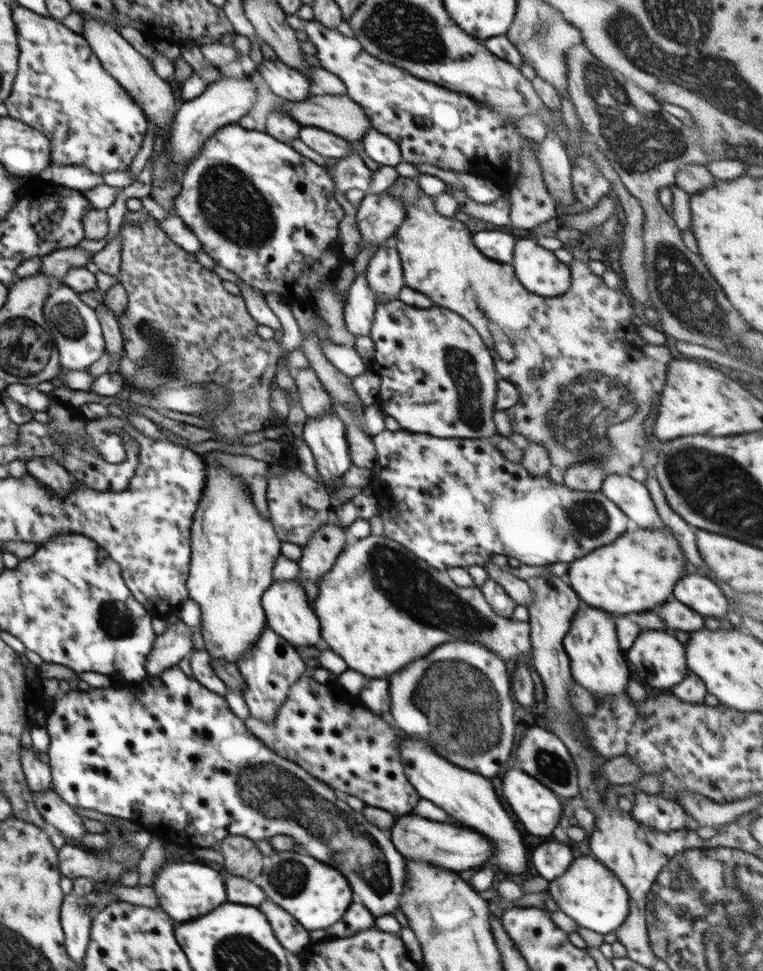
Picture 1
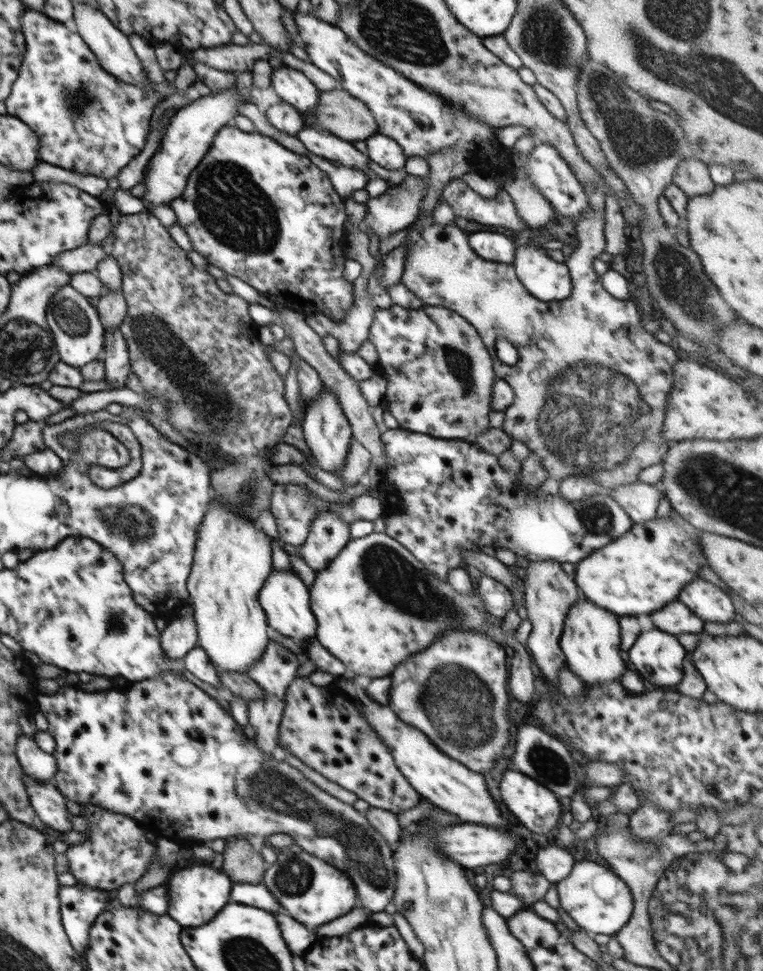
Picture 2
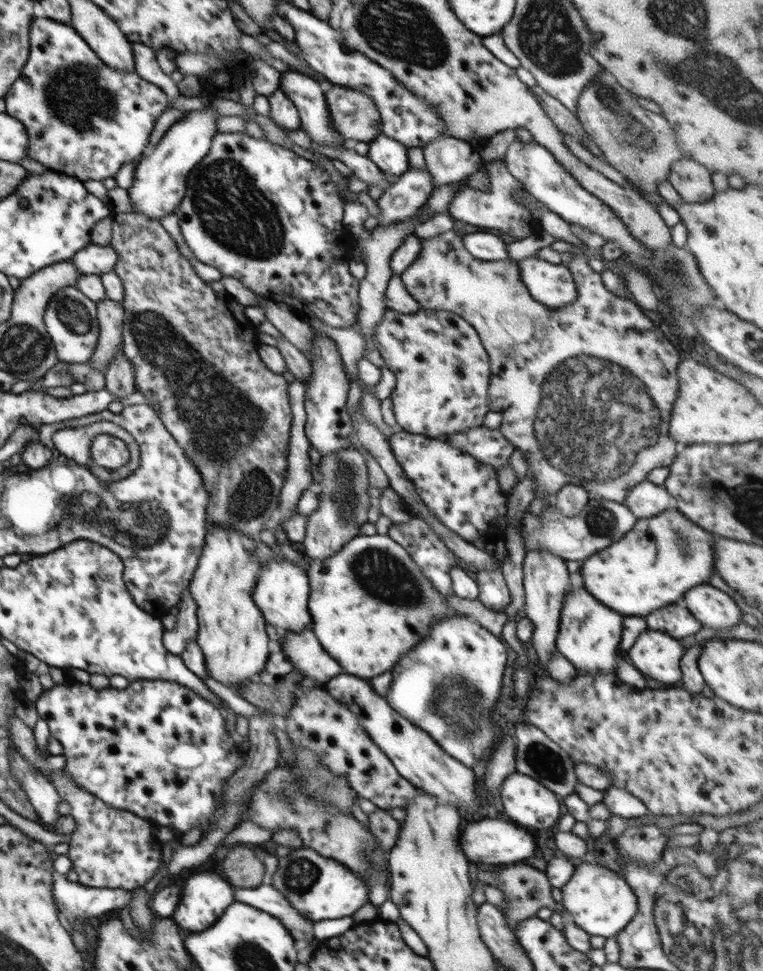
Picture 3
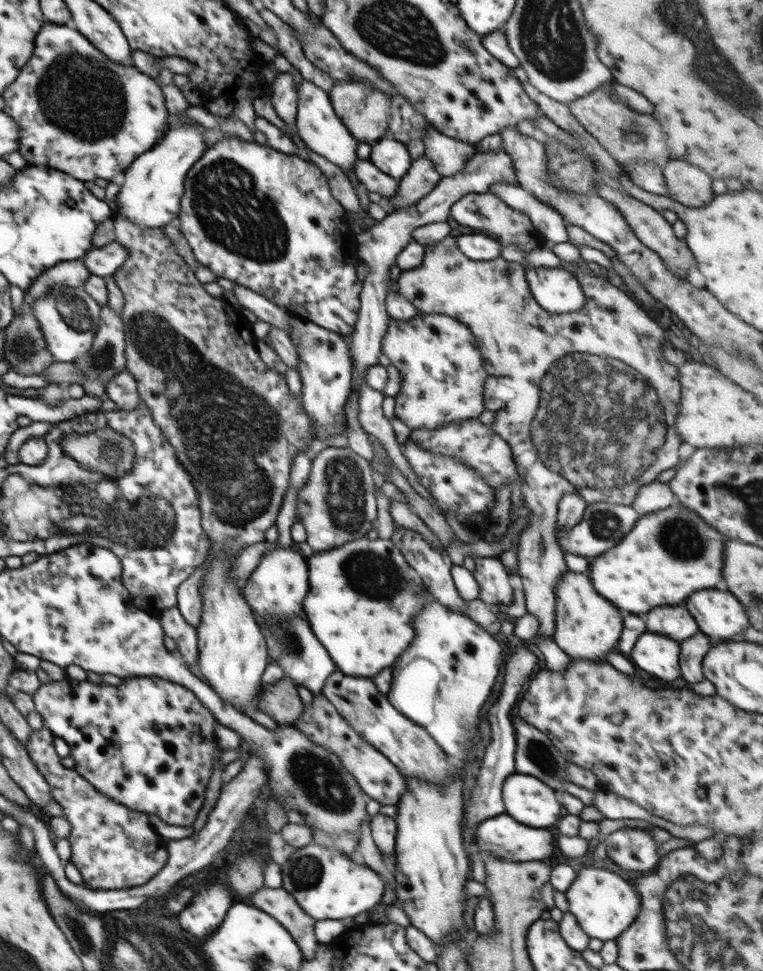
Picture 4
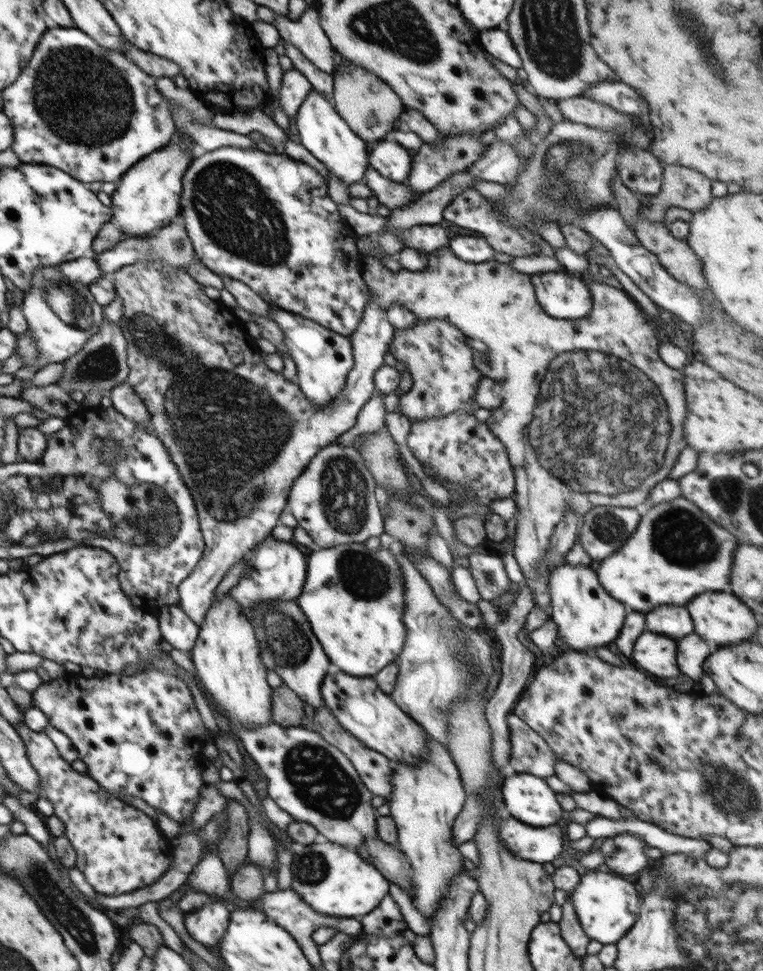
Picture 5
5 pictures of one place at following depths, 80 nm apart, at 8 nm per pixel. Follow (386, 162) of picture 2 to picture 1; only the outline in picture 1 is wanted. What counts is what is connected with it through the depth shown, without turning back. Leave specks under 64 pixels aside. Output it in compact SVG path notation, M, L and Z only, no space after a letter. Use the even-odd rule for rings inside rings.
M374 127L366 132L362 144L364 144L366 156L381 166L396 167L397 164L403 162L398 144L388 135L378 132Z

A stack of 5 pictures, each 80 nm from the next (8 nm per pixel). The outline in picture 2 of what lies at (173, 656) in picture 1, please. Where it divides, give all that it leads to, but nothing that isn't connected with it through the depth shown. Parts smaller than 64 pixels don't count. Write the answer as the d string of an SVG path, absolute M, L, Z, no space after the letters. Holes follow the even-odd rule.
M182 615L161 632L162 652L170 662L183 661L186 653L198 646L197 624L190 615Z

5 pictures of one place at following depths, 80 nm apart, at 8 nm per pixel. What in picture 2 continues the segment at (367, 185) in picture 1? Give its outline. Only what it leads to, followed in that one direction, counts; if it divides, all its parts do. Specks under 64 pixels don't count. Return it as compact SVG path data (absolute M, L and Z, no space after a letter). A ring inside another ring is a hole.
M310 151L307 157L317 168L327 174L334 190L344 199L350 198L354 191L366 188L369 182L369 174L358 169L352 169L343 164L332 164L328 159Z

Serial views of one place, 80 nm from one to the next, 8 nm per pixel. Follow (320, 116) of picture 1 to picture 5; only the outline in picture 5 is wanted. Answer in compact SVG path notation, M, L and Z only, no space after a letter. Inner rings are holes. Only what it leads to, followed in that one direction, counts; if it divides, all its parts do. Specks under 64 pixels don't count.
M346 63L333 71L332 103L347 125L366 143L382 141L395 131L394 123L407 110L397 92L377 74L356 63Z

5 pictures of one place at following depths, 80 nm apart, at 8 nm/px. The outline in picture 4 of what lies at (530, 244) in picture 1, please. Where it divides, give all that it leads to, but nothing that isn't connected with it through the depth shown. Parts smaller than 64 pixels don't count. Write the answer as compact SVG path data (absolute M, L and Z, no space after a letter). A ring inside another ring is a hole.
M528 266L525 275L536 303L552 314L576 313L584 307L585 294L579 280L569 271Z

